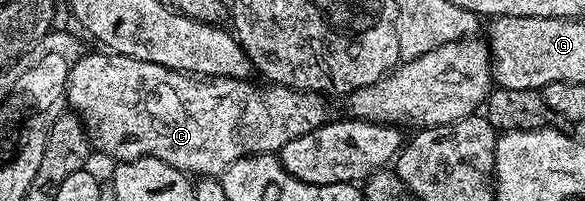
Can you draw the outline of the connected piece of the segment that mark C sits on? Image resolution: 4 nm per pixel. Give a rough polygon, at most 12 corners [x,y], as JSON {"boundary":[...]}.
{"boundary":[[132,56],[70,64],[115,160],[221,176],[312,129],[289,87],[217,95]]}

